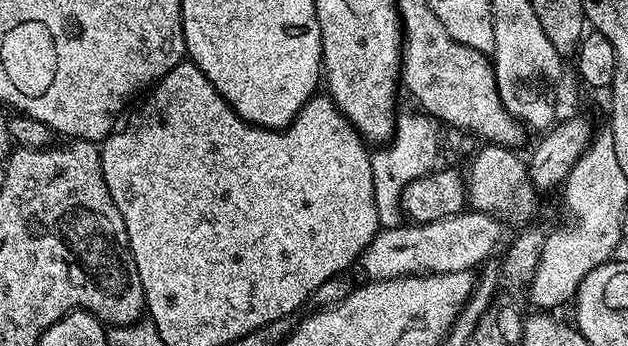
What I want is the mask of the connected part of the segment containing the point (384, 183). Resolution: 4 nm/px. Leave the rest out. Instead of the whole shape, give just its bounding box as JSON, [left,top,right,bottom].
[371,111,441,229]

